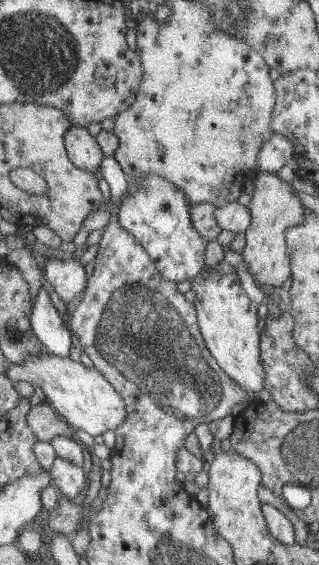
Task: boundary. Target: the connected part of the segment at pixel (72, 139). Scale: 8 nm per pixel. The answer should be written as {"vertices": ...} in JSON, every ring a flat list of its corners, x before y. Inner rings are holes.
{"vertices":[[72,126,67,132,67,153,71,161,80,169,94,173,102,164,102,147,97,137,92,136,86,127]]}

